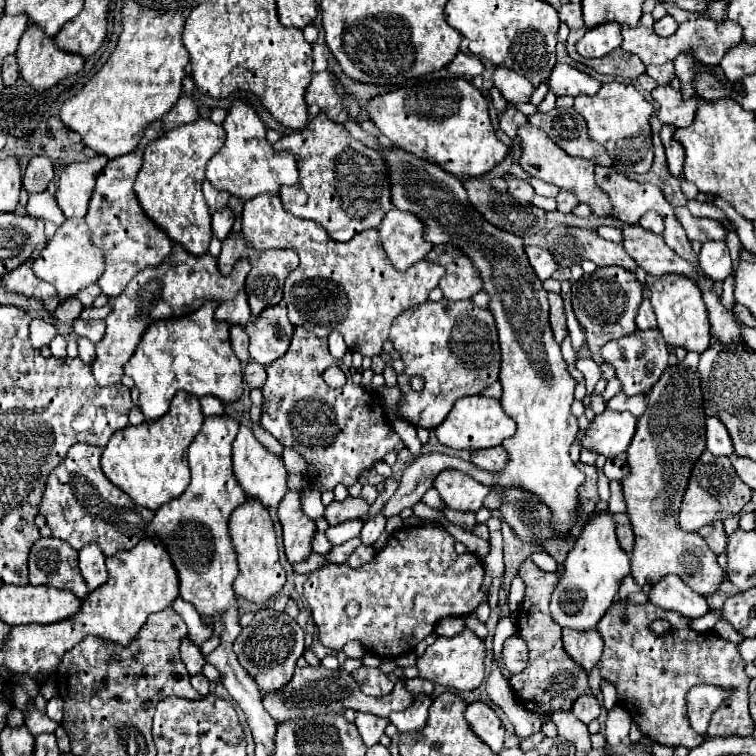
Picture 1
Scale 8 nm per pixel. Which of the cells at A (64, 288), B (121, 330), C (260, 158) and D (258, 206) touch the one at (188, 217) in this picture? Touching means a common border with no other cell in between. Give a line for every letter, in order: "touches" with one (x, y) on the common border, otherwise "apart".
A: apart
B: touches (188, 251)
C: touches (217, 151)
D: apart

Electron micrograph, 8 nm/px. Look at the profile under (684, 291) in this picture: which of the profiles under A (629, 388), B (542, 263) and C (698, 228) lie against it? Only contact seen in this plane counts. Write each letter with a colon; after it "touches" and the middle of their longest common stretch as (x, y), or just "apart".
A: touches (662, 336)
B: apart
C: apart

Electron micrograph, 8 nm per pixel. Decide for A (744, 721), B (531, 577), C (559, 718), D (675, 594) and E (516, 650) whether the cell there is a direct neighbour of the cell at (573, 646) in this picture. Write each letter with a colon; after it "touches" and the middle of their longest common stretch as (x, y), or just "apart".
A: touches (602, 641)
B: touches (569, 655)
C: apart
D: apart
E: apart

